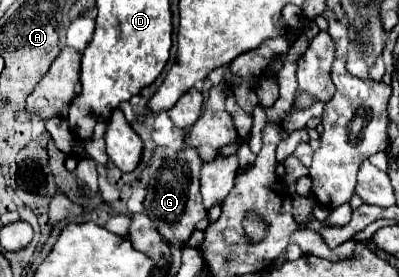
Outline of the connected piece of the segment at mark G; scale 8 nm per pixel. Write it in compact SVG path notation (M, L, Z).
M182 147L172 159L164 159L160 167L156 169L156 173L150 177L144 207L146 207L146 215L160 229L166 241L180 239L184 243L192 235L194 225L208 215L202 205L202 195L200 195L202 165L204 161L200 159L194 147Z

